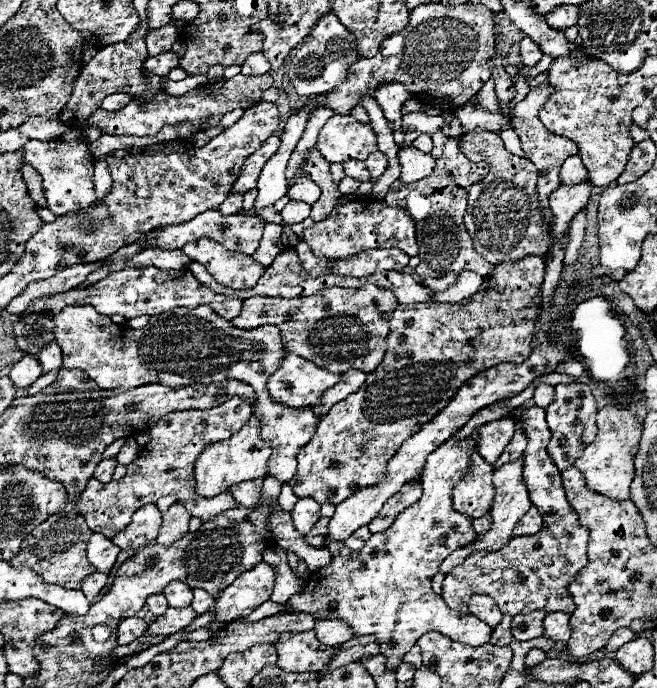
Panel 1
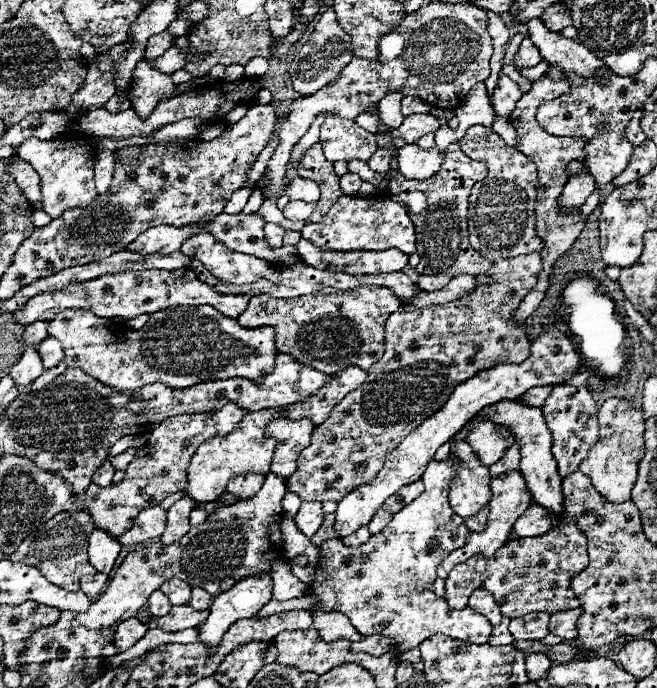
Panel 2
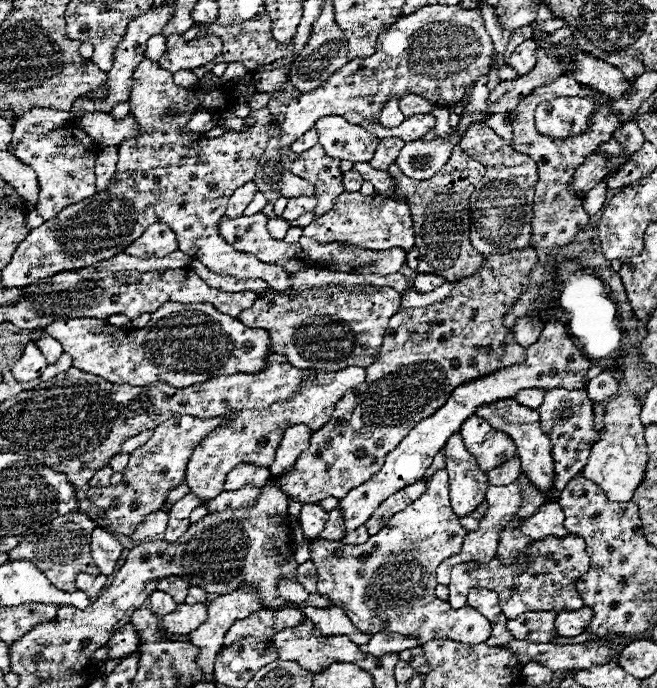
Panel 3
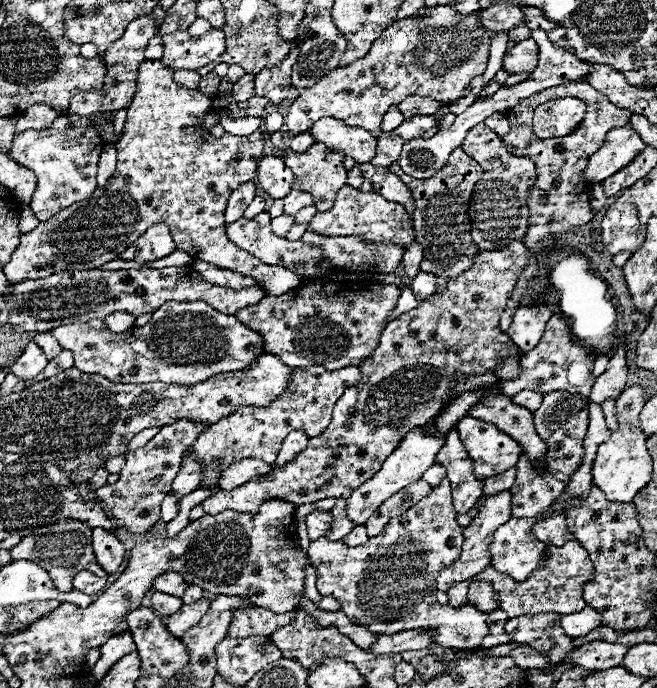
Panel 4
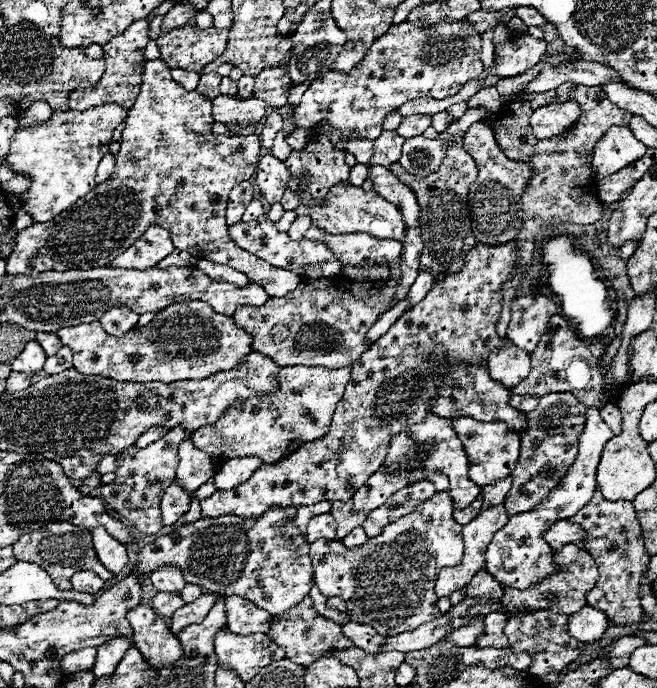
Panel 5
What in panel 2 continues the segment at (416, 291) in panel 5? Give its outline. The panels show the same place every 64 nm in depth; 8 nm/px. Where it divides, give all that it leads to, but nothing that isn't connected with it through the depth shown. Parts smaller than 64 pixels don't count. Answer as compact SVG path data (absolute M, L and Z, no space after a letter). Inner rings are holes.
M418 276L418 288L432 292L432 290L440 290L450 282L450 276Z

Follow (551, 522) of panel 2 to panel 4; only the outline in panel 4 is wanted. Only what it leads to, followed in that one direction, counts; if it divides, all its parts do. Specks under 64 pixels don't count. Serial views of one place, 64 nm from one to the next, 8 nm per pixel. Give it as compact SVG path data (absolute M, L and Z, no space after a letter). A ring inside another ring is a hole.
M560 512L550 516L550 518L546 518L546 520L540 520L534 526L532 532L538 536L538 540L542 540L546 544L552 544L552 546L562 546L568 540L576 540L574 534L566 526L566 516L560 514Z

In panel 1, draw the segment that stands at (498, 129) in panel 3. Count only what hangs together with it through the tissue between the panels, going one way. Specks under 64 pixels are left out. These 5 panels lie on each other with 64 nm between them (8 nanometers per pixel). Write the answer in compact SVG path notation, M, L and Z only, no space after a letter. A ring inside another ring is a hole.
M500 128L500 138L504 140L504 144L506 144L506 148L510 152L514 152L518 156L524 156L524 152L520 148L520 140L518 140L518 136L516 136L516 132L512 128Z

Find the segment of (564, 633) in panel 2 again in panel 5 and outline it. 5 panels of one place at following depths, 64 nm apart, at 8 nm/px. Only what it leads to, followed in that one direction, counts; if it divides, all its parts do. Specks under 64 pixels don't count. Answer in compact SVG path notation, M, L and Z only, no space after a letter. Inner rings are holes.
M586 606L568 618L570 636L574 636L576 640L586 642L586 644L598 642L604 636L606 628L608 628L606 612L592 608L592 606Z

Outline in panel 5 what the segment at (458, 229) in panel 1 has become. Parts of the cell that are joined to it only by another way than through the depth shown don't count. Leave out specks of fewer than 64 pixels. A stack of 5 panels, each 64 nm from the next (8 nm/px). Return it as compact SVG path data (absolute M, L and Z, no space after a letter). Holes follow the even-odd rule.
M454 138L448 144L446 156L438 172L432 172L430 176L420 178L420 176L408 174L400 164L390 166L394 176L398 176L402 184L414 190L420 204L420 228L422 228L422 240L424 240L420 264L442 276L450 272L458 272L458 268L462 268L464 264L466 252L476 244L472 234L472 224L468 218L468 188L476 180L478 170L472 156L464 150L462 142L464 138Z

